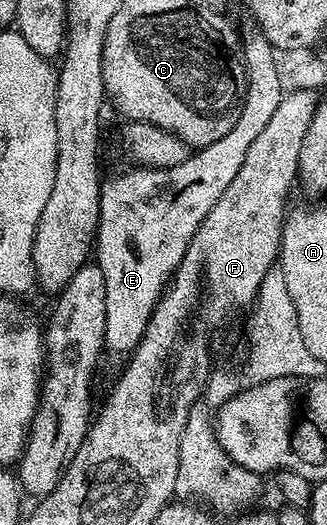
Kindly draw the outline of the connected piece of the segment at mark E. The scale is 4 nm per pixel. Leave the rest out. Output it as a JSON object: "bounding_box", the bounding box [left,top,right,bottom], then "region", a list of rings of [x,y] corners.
{"bounding_box":[94,18,286,354],"region":[[[246,18],[238,24],[238,35],[244,49],[244,69],[246,70],[246,102],[242,114],[238,114],[238,122],[230,130],[230,134],[218,138],[218,142],[210,142],[206,147],[193,151],[186,162],[169,168],[133,167],[133,172],[120,172],[103,181],[100,186],[100,225],[94,237],[94,263],[102,270],[102,278],[106,278],[106,334],[105,349],[112,352],[131,354],[140,345],[146,326],[154,314],[156,304],[164,289],[168,287],[176,267],[182,262],[190,242],[196,237],[198,226],[214,210],[214,202],[222,198],[222,190],[234,182],[238,170],[242,170],[242,162],[246,162],[246,153],[254,143],[254,138],[262,134],[263,128],[270,122],[274,110],[278,110],[278,102],[286,93],[278,82],[276,63],[272,43],[260,29],[256,19]]]}

